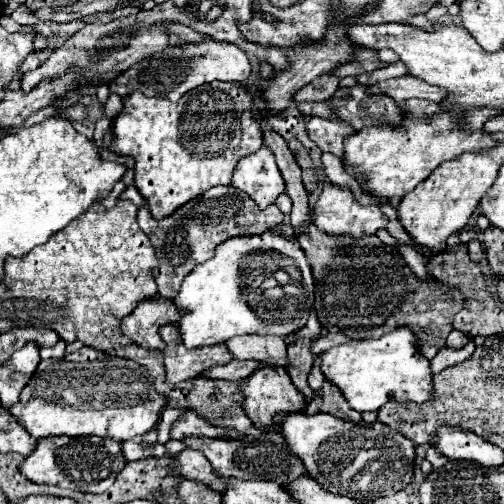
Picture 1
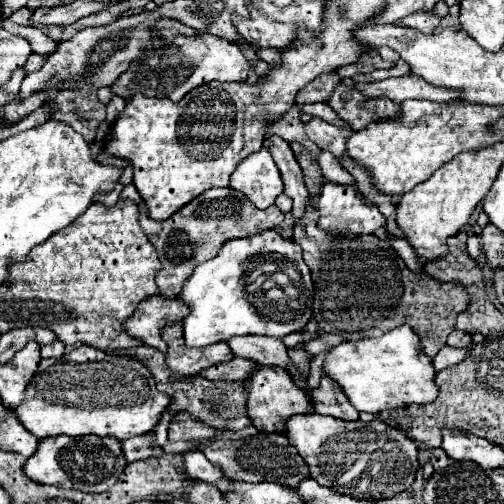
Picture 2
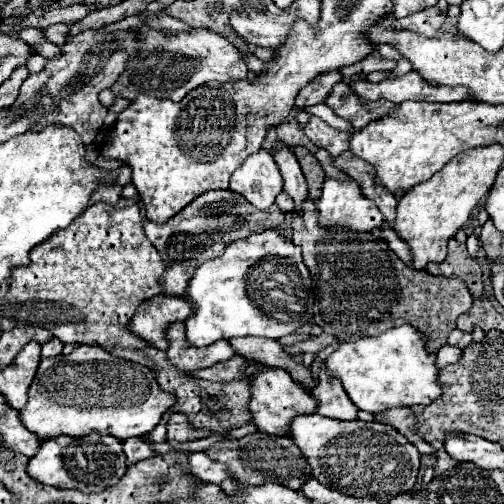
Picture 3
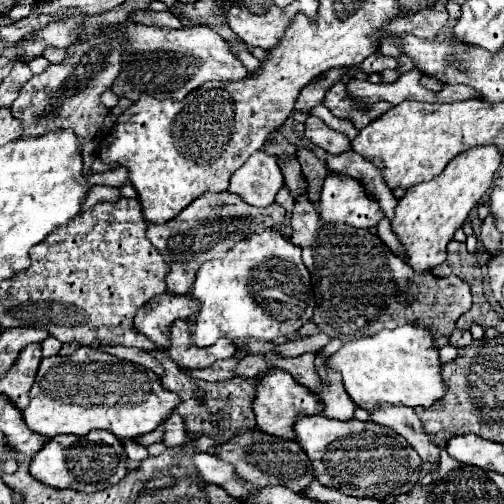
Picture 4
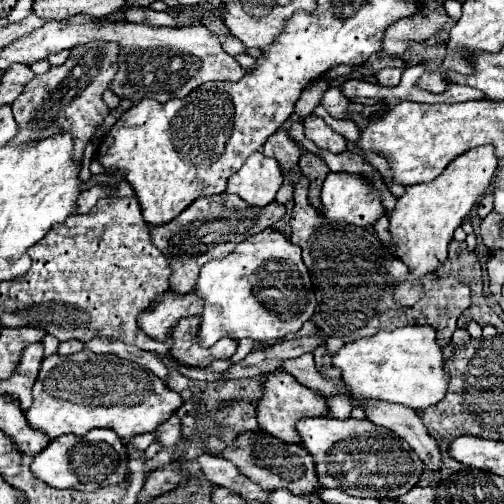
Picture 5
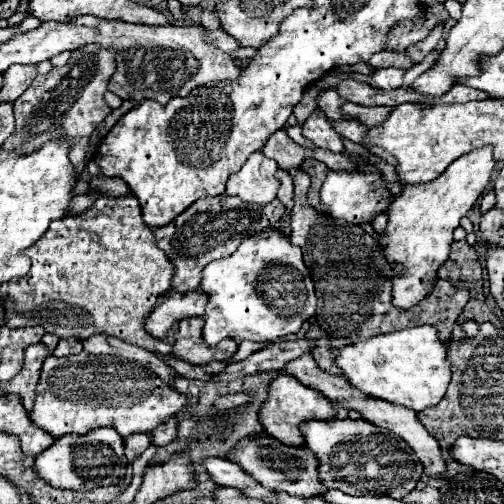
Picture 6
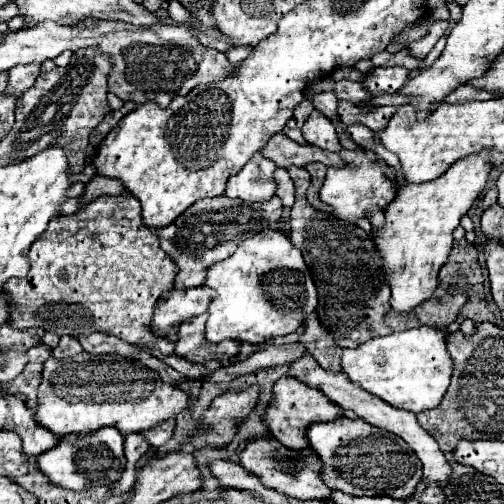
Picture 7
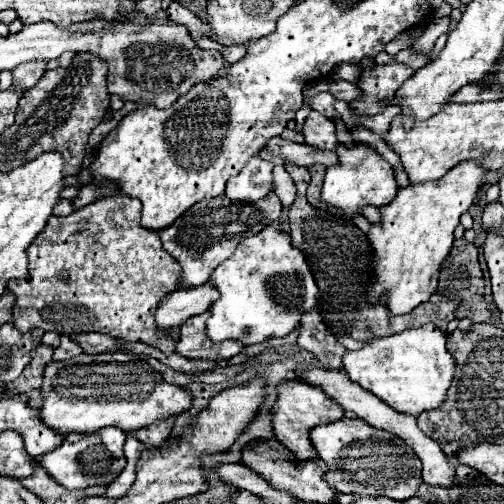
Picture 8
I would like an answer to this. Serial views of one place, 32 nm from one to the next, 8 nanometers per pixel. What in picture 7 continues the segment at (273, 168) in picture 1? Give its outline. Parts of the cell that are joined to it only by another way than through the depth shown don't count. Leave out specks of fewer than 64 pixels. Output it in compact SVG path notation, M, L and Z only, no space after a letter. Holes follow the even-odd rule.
M260 152L254 154L236 176L230 176L226 196L240 198L244 202L270 200L276 194L276 180L272 176L274 170L276 164L272 164L272 160L260 156Z

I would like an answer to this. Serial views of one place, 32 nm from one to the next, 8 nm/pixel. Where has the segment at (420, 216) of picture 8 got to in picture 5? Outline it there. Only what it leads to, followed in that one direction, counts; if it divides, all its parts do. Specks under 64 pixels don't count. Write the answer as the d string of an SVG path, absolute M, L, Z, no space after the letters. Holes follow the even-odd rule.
M488 144L488 146L480 146L480 148L472 148L464 154L460 154L456 160L452 160L446 170L434 178L432 182L422 182L422 184L414 184L414 186L408 186L406 188L406 194L402 198L398 198L396 202L396 208L392 210L392 216L390 216L390 232L392 232L392 238L396 242L396 248L392 248L392 254L396 258L400 258L412 272L412 276L404 282L404 284L398 284L398 288L394 290L396 294L396 302L402 304L402 306L412 306L420 300L420 276L428 274L428 272L434 272L448 256L448 244L452 240L452 234L458 226L462 226L464 218L468 216L468 212L472 210L472 206L482 200L482 196L488 192L490 188L490 182L492 182L492 176L498 168L500 160L494 152L494 148Z

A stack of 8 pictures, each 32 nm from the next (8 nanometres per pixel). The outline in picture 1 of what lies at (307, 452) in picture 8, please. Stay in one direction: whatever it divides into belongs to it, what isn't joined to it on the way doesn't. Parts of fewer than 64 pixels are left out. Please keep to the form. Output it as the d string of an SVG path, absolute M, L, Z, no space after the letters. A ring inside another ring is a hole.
M262 366L252 376L248 376L246 384L244 382L238 382L238 384L240 384L240 390L244 394L242 410L254 422L256 428L272 428L272 424L274 424L272 416L276 412L300 412L306 408L304 396L290 382L290 376L288 376L286 368L282 368L282 366L278 366L278 372L274 366Z

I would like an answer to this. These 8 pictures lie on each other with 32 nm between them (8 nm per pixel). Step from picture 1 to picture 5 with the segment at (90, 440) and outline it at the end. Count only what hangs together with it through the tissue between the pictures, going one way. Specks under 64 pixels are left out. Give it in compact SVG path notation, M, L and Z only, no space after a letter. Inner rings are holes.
M100 428L100 430L88 432L86 436L64 434L54 438L40 454L34 456L30 470L36 478L40 478L52 488L72 488L82 492L94 492L98 488L106 488L122 482L128 474L126 462L128 462L126 446L116 436L116 432Z

